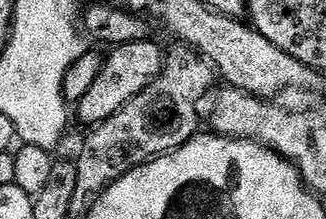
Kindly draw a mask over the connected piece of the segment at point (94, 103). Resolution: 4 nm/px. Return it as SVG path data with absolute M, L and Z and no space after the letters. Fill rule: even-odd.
M155 40L111 47L110 53L104 59L102 72L98 74L98 80L94 80L94 85L86 92L86 96L75 103L75 117L77 114L88 128L95 128L101 122L110 120L114 112L122 112L122 108L126 108L126 104L134 100L134 96L141 94L158 77L164 68L165 57L165 51L160 51Z

